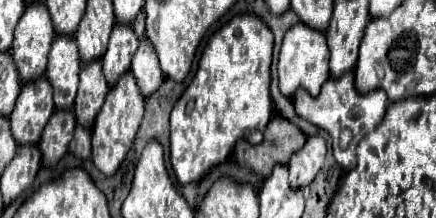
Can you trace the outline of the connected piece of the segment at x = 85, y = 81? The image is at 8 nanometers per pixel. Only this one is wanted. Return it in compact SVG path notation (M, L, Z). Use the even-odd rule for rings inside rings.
M100 60L86 64L80 72L80 88L78 88L76 104L74 104L74 116L78 118L80 126L92 128L94 118L98 110L102 108L102 102L106 100L108 90L110 86L102 74Z

